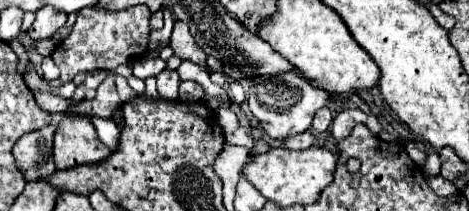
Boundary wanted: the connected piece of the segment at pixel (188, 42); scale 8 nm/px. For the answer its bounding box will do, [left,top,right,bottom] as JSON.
[170,22,206,68]

